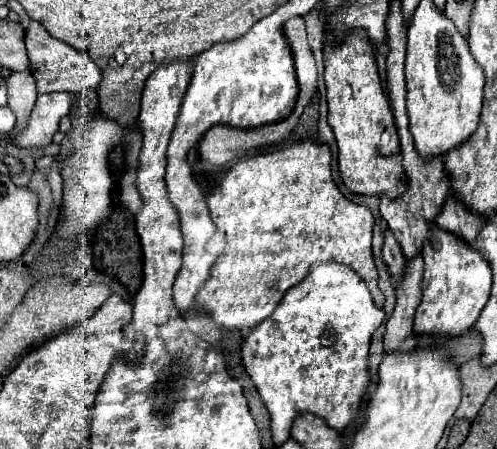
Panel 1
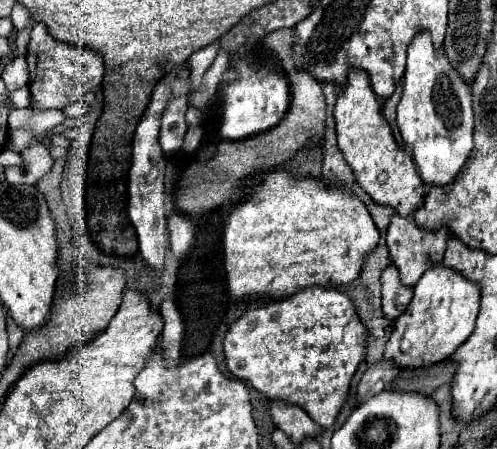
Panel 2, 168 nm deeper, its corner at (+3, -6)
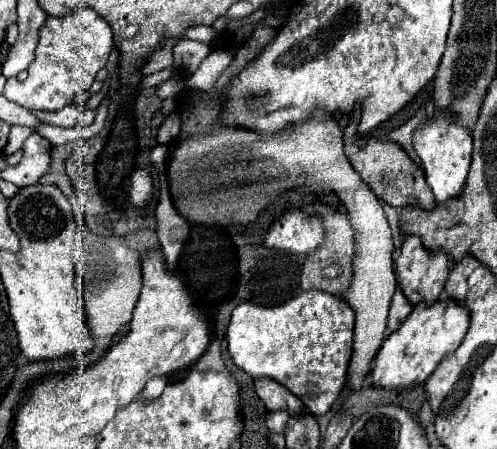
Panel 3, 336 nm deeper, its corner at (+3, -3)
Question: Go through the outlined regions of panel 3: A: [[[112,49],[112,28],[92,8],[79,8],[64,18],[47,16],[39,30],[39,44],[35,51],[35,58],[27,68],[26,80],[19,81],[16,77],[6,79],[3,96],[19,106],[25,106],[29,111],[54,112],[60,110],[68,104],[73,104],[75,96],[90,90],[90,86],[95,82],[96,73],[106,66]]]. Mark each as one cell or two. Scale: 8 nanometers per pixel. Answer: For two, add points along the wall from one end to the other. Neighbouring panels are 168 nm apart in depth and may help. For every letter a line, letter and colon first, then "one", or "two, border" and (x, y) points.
A: one

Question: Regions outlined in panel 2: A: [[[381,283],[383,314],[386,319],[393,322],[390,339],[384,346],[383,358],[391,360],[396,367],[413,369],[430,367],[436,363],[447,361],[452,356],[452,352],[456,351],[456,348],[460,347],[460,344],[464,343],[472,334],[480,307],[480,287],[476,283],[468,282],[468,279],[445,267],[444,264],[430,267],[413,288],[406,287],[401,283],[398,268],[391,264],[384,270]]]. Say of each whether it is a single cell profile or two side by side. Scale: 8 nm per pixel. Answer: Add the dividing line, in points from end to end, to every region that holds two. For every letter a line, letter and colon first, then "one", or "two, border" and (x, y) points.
A: two, border (413, 288), (413, 294), (406, 308), (393, 322)

